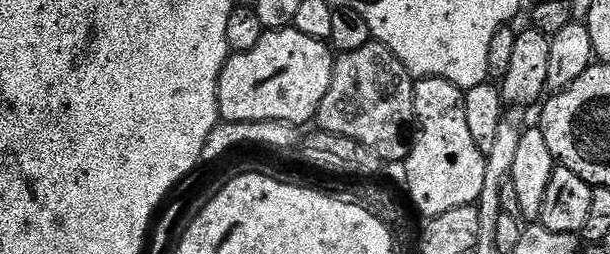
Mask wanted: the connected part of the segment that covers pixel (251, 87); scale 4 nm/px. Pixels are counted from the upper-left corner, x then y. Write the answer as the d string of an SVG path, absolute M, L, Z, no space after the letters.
M284 27L280 31L265 31L262 41L254 45L246 53L235 53L226 62L218 81L218 105L220 106L220 117L226 123L312 123L315 120L318 109L322 105L322 97L326 97L326 89L330 89L332 80L332 64L334 62L334 52L328 43L314 41L314 37L306 37L306 33L298 33L295 27Z

